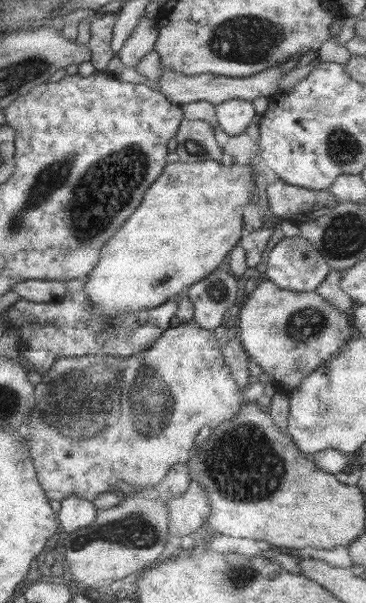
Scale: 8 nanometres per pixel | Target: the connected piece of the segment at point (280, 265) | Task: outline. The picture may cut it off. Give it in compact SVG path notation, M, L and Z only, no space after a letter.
M301 236L283 237L269 252L269 262L263 271L268 280L282 289L293 290L300 293L311 292L325 281L329 275L330 267L319 251Z

